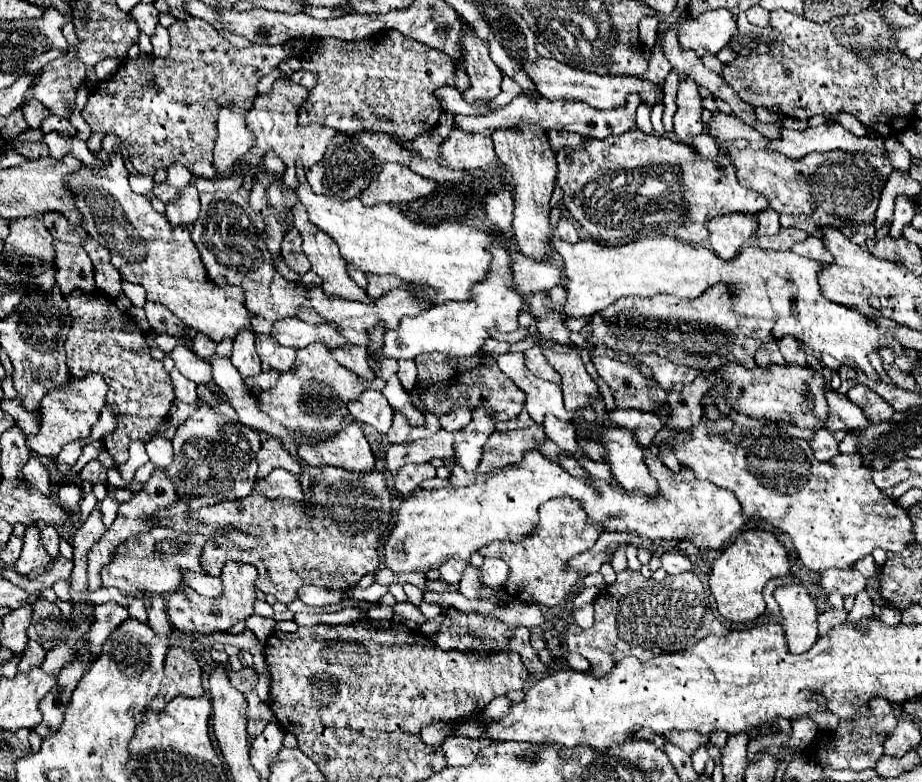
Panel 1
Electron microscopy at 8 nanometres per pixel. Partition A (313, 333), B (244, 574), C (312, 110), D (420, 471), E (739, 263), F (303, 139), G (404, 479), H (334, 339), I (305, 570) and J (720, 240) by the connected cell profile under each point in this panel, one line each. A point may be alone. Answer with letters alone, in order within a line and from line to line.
A H
B
C
D G
E
F
I
J

